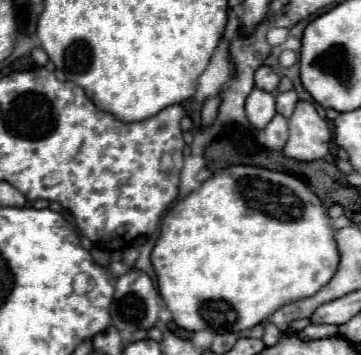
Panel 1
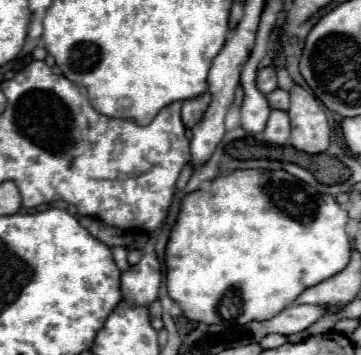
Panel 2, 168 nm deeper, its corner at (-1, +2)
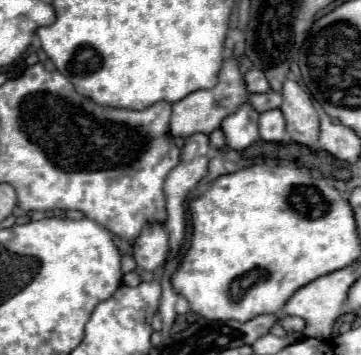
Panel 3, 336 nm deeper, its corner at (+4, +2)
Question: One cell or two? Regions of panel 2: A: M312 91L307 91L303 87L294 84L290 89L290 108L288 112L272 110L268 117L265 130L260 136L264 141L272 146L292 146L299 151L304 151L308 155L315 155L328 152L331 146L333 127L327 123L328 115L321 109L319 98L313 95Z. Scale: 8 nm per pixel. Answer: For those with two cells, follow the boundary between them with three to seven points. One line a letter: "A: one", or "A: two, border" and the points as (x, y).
A: two, border (288, 112), (290, 125), (289, 144)

